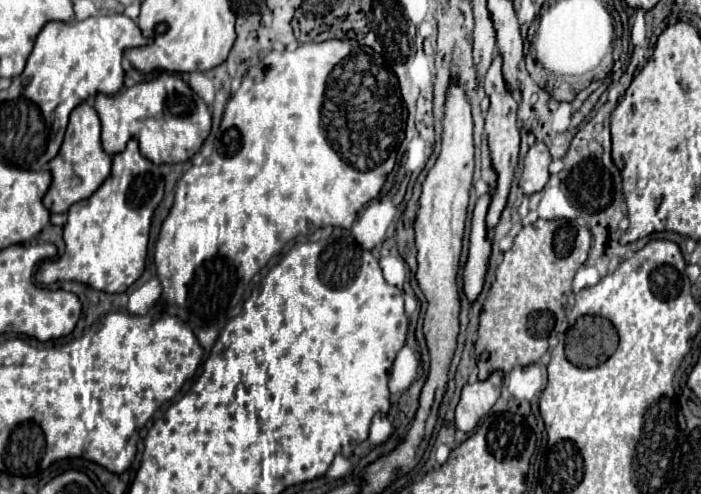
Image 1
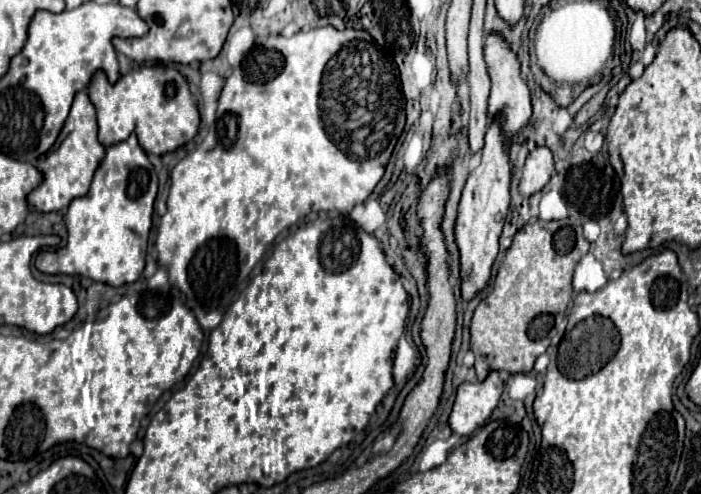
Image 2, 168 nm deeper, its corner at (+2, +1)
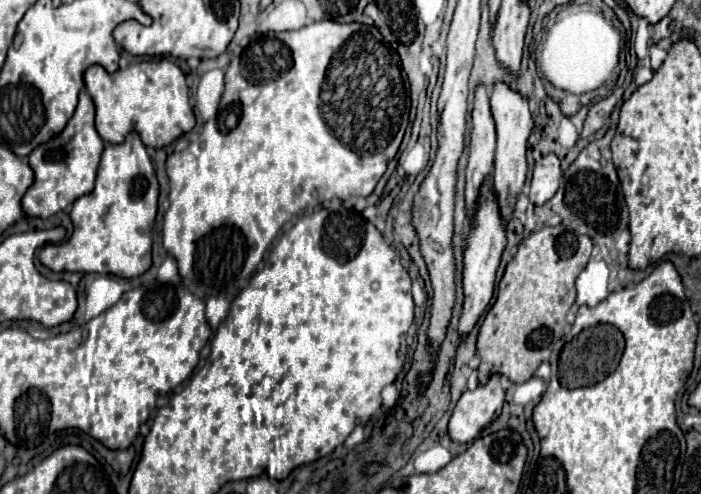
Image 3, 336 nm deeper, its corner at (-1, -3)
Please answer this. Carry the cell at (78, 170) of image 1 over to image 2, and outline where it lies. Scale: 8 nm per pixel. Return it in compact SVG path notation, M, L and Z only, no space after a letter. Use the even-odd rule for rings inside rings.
M81 90L73 100L69 118L67 118L57 142L53 144L53 148L47 154L39 156L37 168L43 174L43 182L27 196L29 204L41 212L59 212L61 208L67 208L71 204L71 200L85 196L89 192L93 174L99 168L103 156L105 156L105 146L101 146L97 140L95 108L87 96L87 90Z

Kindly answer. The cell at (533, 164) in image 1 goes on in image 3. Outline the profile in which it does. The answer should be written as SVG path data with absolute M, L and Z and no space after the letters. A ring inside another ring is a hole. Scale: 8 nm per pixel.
M546 154L534 166L534 176L530 184L530 202L540 206L546 204L558 190L563 172L556 154Z

